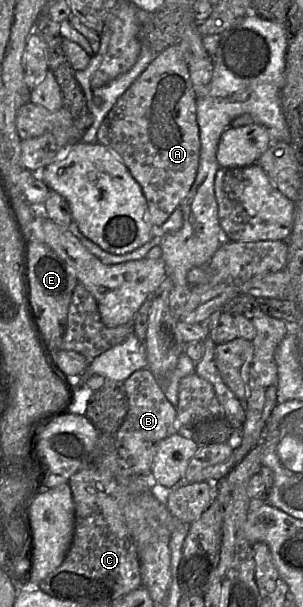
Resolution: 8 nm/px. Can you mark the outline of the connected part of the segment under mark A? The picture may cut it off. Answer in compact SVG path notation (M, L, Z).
M180 43L170 45L158 53L145 71L117 100L98 128L97 139L122 160L141 186L147 203L148 220L156 230L176 208L180 207L194 183L200 159L195 91Z

